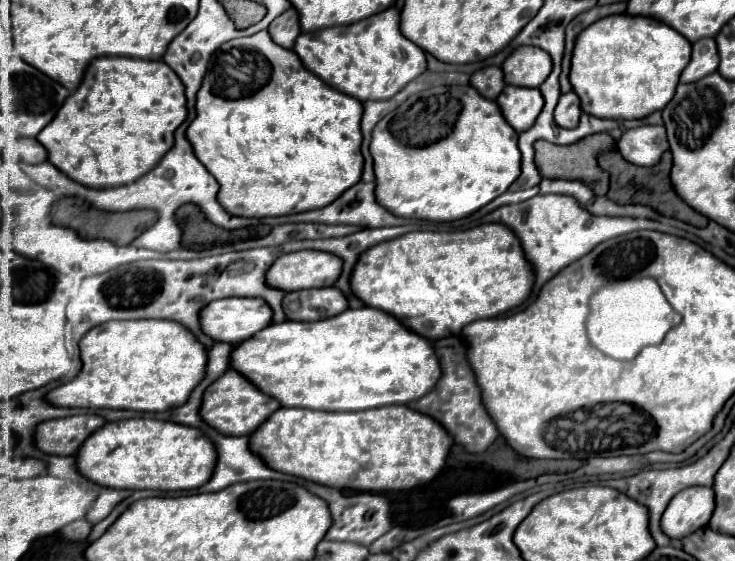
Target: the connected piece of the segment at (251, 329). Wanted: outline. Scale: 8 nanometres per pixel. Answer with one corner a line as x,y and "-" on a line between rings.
222,298
200,310
200,326
216,342
240,344
272,322
272,310
264,300

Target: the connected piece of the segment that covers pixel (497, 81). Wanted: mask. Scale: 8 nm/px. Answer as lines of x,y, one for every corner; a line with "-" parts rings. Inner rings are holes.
498,66
482,68
482,70
478,70
478,72
472,74
470,86
476,88
484,98
496,100
496,96
504,88
504,74
502,74
502,70

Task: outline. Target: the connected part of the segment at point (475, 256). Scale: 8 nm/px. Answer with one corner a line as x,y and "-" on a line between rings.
482,224
464,232
408,232
364,250
350,276
350,288
356,298
370,308
392,314
426,340
457,335
474,320
506,314
528,298
532,284
534,272
524,258
520,240
502,224

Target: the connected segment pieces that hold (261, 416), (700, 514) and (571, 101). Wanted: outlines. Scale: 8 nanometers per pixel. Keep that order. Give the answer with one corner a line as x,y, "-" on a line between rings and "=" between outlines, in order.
226,370
214,384
206,388
198,414
208,426
212,426
224,436
250,436
278,408
280,404
274,398
254,388
244,376
234,370
=
686,488
668,504
662,516
662,528
670,538
684,538
708,524
714,506
712,488
=
568,92
568,94
562,94
560,100
558,100
558,106
554,110
554,120
558,126
562,128
576,128
578,126
578,120
580,120
580,100
574,92

